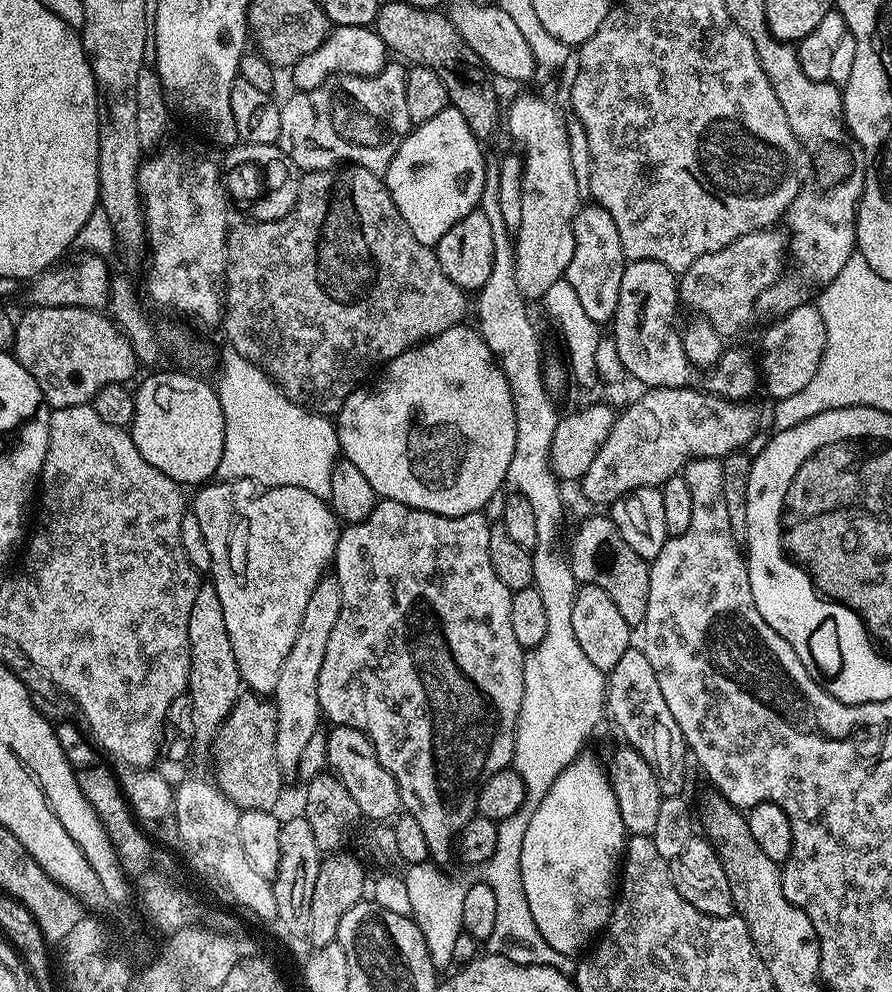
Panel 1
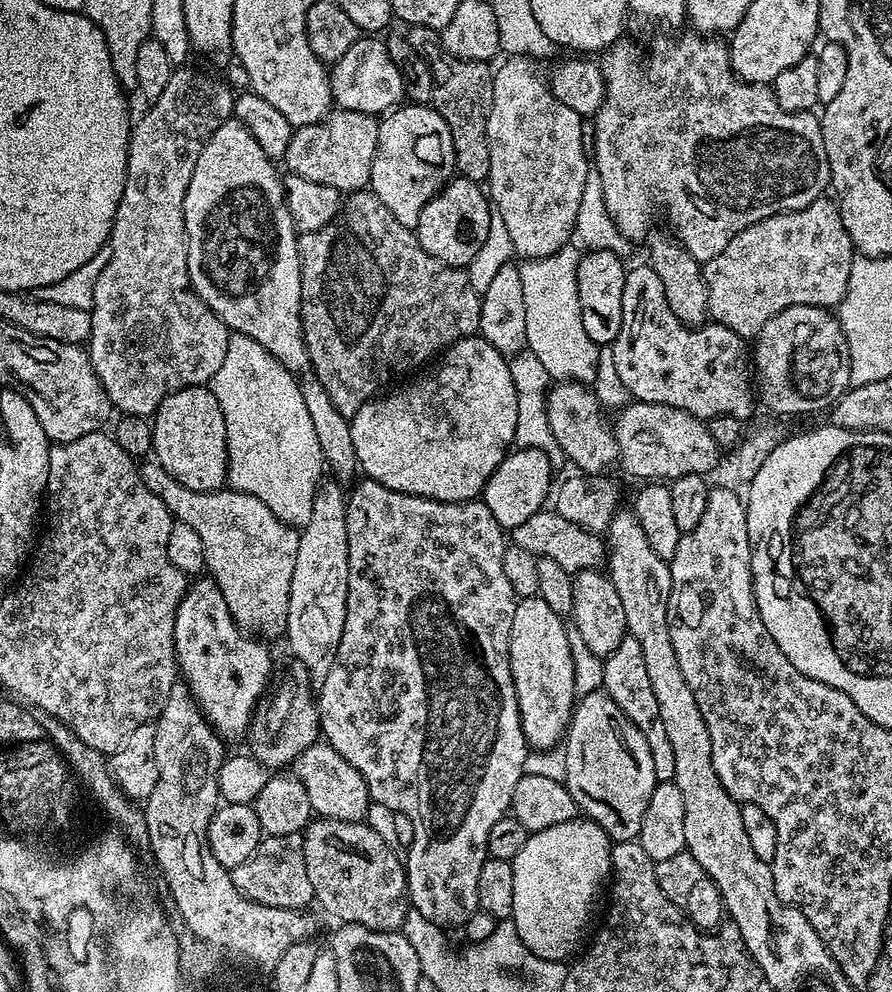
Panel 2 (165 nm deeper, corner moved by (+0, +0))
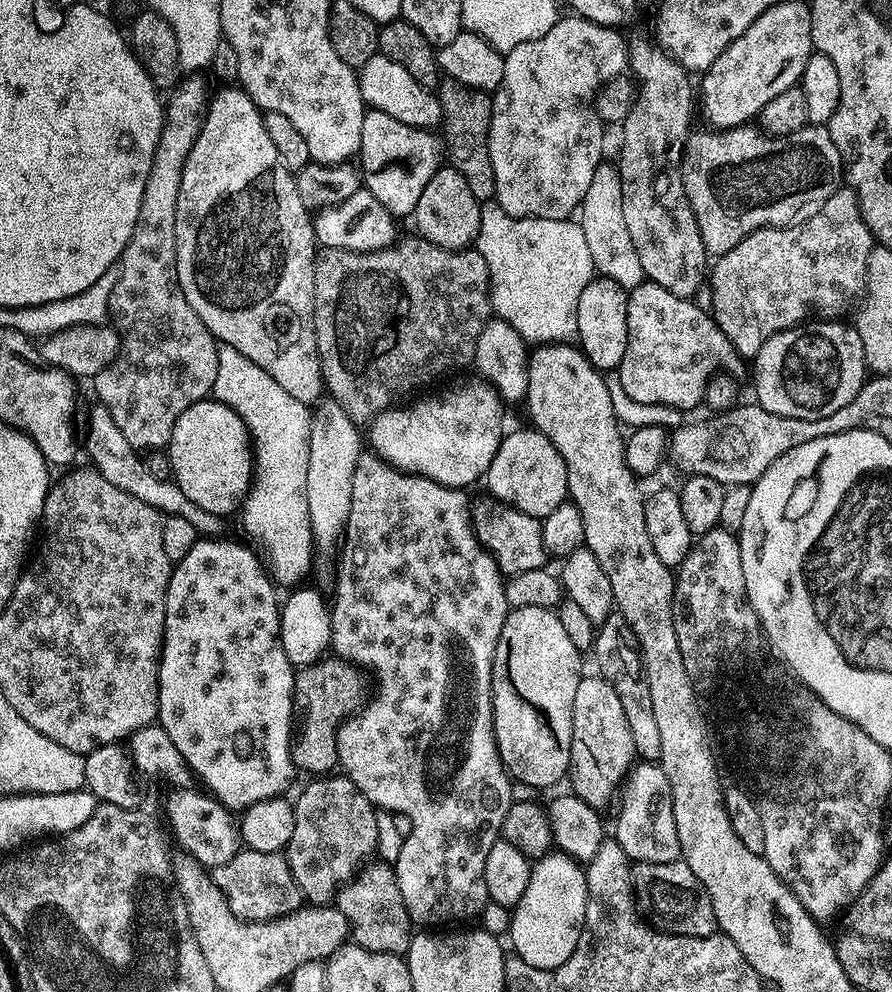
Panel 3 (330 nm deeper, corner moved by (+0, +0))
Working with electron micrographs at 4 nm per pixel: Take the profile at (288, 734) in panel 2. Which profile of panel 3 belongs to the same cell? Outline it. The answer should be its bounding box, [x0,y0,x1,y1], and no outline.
[292,658,366,774]

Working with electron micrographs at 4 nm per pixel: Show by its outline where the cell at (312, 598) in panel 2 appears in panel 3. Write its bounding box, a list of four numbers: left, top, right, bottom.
[306,398,362,533]

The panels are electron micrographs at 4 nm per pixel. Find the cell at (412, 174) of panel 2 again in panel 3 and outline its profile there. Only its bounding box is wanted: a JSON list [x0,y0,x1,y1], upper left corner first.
[358,111,442,217]

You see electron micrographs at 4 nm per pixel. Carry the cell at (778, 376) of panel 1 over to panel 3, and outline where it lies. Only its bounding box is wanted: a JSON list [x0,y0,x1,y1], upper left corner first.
[754,322,866,418]

